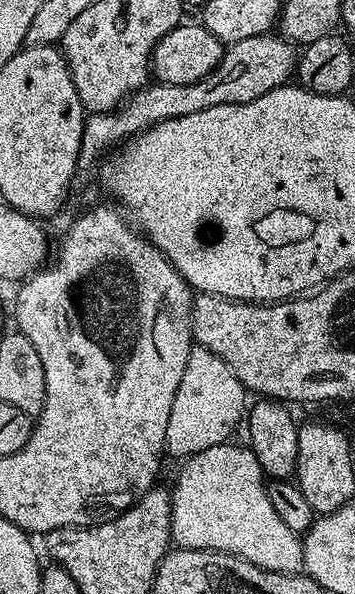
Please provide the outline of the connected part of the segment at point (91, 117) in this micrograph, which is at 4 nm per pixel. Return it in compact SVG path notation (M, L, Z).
M275 33L258 35L257 37L245 37L245 41L237 41L236 43L230 44L224 50L221 61L216 67L201 81L193 81L193 85L169 85L168 83L155 81L141 88L140 91L135 92L130 99L116 107L113 111L88 114L83 124L83 140L81 141L81 149L79 150L80 168L86 169L86 167L91 166L94 168L112 150L110 147L114 143L117 143L116 145L122 144L124 141L130 139L132 135L137 135L140 131L146 131L154 123L160 123L173 117L183 117L185 113L197 113L201 109L209 109L213 105L248 103L265 93L269 93L273 89L284 86L290 80L287 78L290 75L292 78L296 74L296 71L296 44Z

